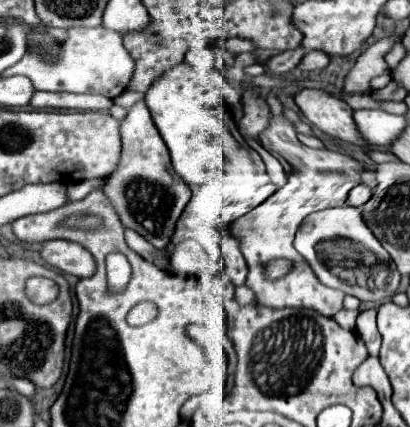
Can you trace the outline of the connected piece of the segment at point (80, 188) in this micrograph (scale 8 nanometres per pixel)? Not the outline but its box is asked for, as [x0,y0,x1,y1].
[68,180,102,202]

